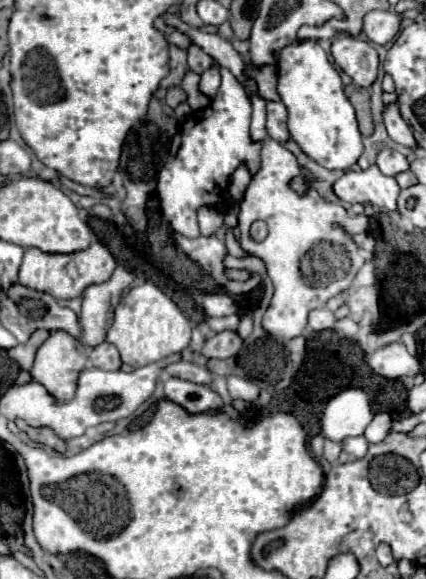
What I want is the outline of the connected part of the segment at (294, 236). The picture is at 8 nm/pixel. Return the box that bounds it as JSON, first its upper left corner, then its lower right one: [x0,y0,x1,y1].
[239,139,367,341]

